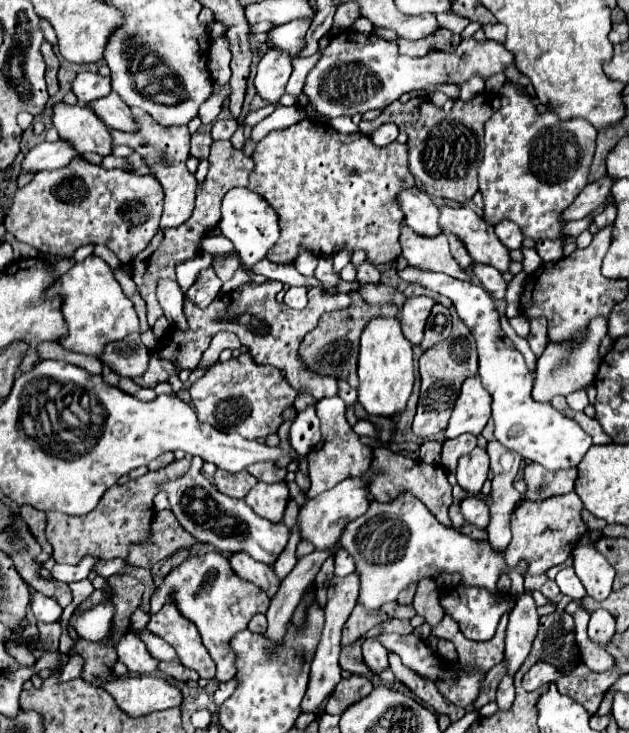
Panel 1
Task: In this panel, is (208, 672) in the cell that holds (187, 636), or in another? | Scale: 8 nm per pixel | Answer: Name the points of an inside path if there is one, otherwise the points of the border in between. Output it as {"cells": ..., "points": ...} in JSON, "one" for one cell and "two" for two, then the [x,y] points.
{"cells":"one","points":[[197,657]]}

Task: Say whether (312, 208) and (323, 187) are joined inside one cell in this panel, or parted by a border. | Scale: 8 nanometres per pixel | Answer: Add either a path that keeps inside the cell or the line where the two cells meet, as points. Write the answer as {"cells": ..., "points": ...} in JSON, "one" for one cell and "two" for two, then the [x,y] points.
{"cells":"one","points":[[328,204]]}

